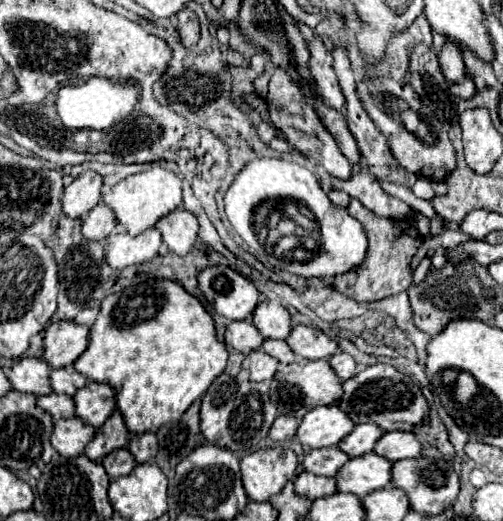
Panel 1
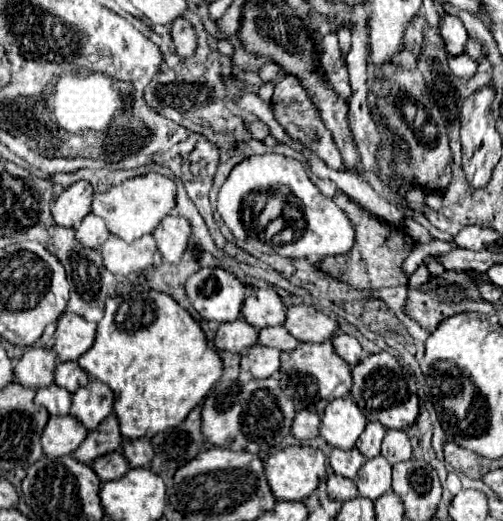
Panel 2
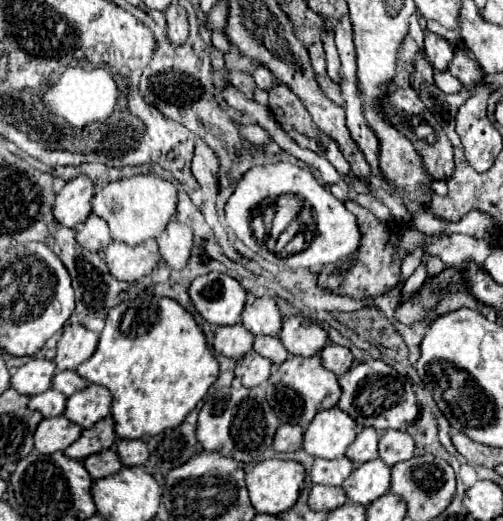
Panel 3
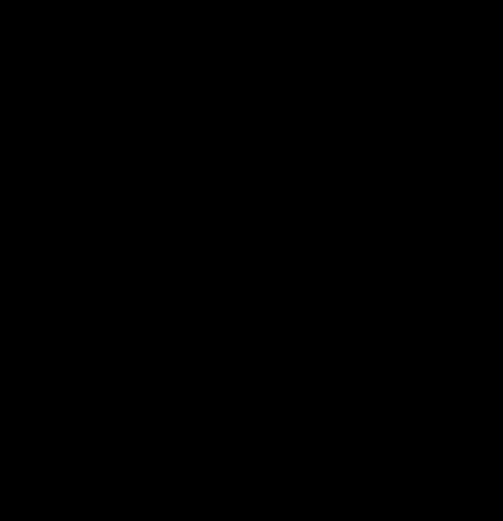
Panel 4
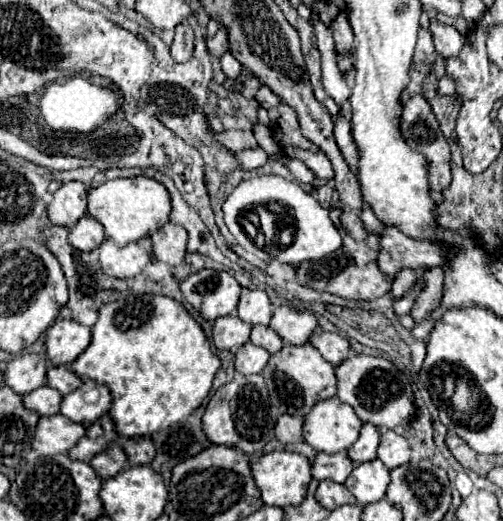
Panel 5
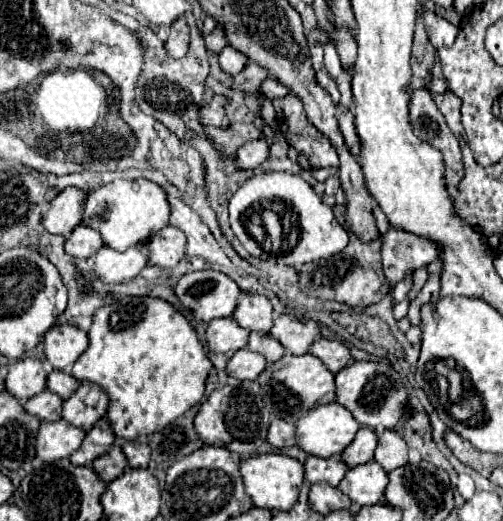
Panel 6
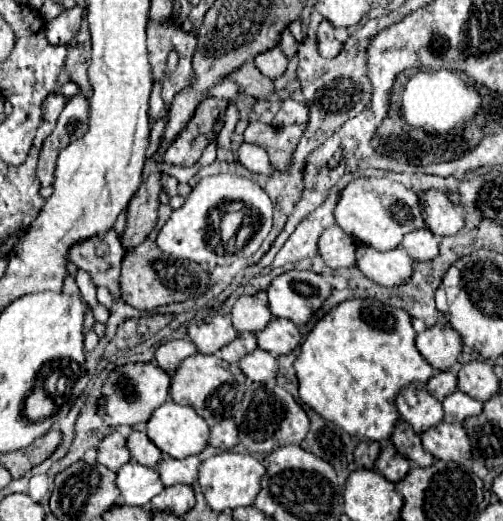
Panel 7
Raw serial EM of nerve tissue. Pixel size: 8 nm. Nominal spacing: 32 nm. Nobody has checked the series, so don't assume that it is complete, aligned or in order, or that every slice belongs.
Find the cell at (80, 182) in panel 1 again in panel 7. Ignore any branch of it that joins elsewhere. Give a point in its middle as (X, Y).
(438, 215)

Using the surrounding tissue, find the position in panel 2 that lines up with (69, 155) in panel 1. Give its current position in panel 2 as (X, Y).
(62, 161)

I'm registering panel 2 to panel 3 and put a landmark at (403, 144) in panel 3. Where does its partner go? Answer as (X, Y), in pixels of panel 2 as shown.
(401, 145)

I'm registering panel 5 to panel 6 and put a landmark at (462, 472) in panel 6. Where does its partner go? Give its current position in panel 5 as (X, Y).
(458, 472)

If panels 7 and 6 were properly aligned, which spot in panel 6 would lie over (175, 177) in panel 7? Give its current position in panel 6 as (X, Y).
(327, 177)

